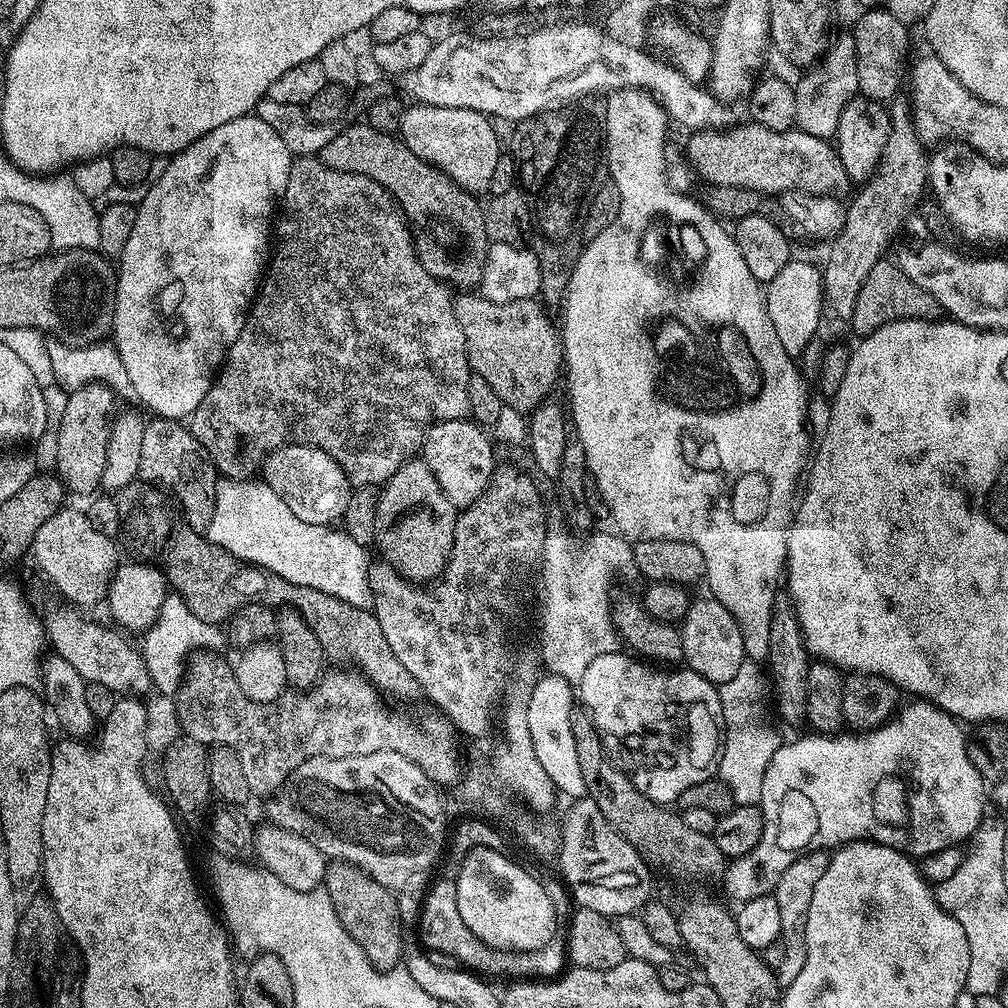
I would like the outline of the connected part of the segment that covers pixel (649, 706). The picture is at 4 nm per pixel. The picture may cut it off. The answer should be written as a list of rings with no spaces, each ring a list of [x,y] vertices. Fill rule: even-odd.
[[[617,650],[594,658],[586,674],[582,674],[578,696],[584,699],[581,700],[583,707],[594,718],[594,726],[609,757],[620,765],[642,795],[655,804],[668,806],[679,801],[680,795],[690,790],[690,786],[713,779],[717,771],[722,747],[722,724],[718,719],[722,714],[720,694],[717,685],[696,672],[661,670],[635,655],[623,656],[622,652]]]

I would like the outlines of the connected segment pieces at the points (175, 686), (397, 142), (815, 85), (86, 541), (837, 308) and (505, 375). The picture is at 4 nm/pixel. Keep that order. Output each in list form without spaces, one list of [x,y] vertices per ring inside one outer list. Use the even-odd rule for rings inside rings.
[[[168,598],[165,599],[155,624],[143,633],[142,639],[144,644],[139,645],[140,656],[146,662],[153,689],[172,698],[180,691],[180,685],[185,678],[186,665],[190,660],[188,655],[195,648],[216,648],[220,643],[223,645],[226,636],[217,625],[207,624],[202,618],[198,618],[198,614],[194,614],[184,600]]]
[[[367,122],[352,124],[349,128],[344,129],[341,127],[336,136],[330,138],[330,142],[326,142],[326,146],[319,152],[318,158],[323,164],[334,170],[362,174],[366,178],[378,182],[378,186],[382,186],[392,195],[397,208],[404,213],[404,219],[407,220],[414,237],[416,257],[422,262],[424,269],[436,280],[452,290],[479,289],[486,270],[490,241],[486,234],[484,209],[481,201],[476,201],[479,199],[473,193],[467,192],[465,188],[455,184],[435,164],[418,158],[418,154],[414,154],[414,150],[407,148],[399,135],[374,130]]]
[[[844,34],[829,43],[825,53],[816,61],[811,70],[805,71],[800,81],[795,81],[796,90],[796,128],[806,134],[828,140],[835,137],[838,118],[842,110],[858,95],[858,58],[854,38]],[[805,75],[805,76],[804,76]]]
[[[65,506],[52,515],[49,520],[44,520],[42,526],[34,534],[30,541],[30,556],[36,559],[38,567],[44,571],[44,576],[53,584],[55,591],[69,604],[75,604],[81,610],[88,610],[91,604],[96,604],[105,599],[108,595],[108,583],[112,581],[112,574],[118,567],[116,560],[117,541],[111,536],[101,534],[94,530],[94,526],[89,522],[87,515],[71,506]]]
[[[904,94],[893,96],[887,110],[890,134],[886,134],[882,158],[878,158],[874,174],[861,187],[864,189],[860,193],[857,191],[847,201],[844,225],[840,233],[832,237],[828,261],[822,264],[823,308],[817,332],[802,355],[802,368],[805,373],[815,373],[820,368],[825,353],[850,336],[854,322],[854,306],[858,303],[862,282],[866,282],[866,274],[870,274],[870,270],[874,270],[876,263],[885,255],[888,238],[903,226],[904,219],[915,210],[916,203],[918,208],[921,203],[920,195],[928,188],[929,153],[924,152],[926,144],[921,140],[920,131],[916,128],[914,108],[909,97]]]
[[[460,294],[453,299],[452,309],[454,318],[458,318],[458,326],[462,326],[462,334],[466,338],[469,369],[489,382],[504,406],[528,414],[553,395],[552,387],[555,386],[556,379],[561,379],[562,376],[564,345],[561,333],[552,329],[552,322],[544,313],[545,305],[539,299],[499,304],[490,302],[483,294]]]

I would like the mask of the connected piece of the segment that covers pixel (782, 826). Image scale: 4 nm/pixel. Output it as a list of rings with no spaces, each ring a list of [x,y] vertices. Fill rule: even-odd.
[[[919,698],[911,702],[905,703],[880,728],[848,734],[852,736],[808,734],[812,736],[781,743],[774,758],[770,758],[770,766],[766,766],[766,778],[762,778],[762,798],[758,805],[764,815],[762,838],[750,854],[735,857],[722,872],[724,892],[730,899],[741,905],[775,893],[781,874],[807,852],[835,850],[855,840],[874,840],[905,856],[923,858],[938,850],[963,845],[976,835],[986,815],[986,782],[974,770],[974,762],[970,762],[966,732],[960,729],[963,727],[956,717],[943,712],[937,704]],[[800,796],[812,807],[816,819],[812,836],[808,836],[807,826],[800,824]]]

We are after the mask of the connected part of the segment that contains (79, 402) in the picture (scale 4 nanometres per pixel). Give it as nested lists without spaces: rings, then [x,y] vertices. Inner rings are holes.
[[[87,384],[81,388],[75,388],[68,393],[66,410],[62,414],[62,422],[58,425],[58,458],[56,459],[55,471],[69,489],[76,492],[95,493],[101,487],[103,468],[106,466],[107,444],[110,435],[108,419],[116,408],[118,397],[107,384]]]

